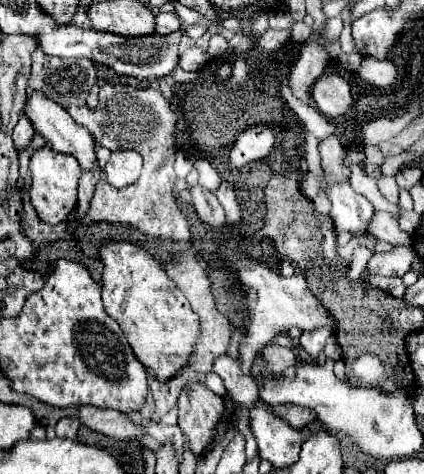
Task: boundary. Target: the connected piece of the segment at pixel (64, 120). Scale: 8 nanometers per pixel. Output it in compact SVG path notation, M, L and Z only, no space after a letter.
M35 90L33 94L27 96L23 114L29 118L29 122L33 124L33 128L49 142L51 150L61 152L61 154L69 154L69 156L77 158L81 170L83 170L83 172L91 172L91 168L97 164L95 138L93 138L93 134L91 134L87 128L83 128L81 124L77 124L77 122L71 118L71 114L69 114L61 104L57 104L57 102L51 100L51 98L47 98L45 92Z

